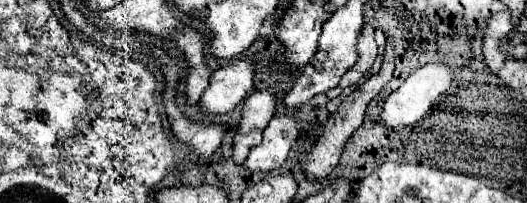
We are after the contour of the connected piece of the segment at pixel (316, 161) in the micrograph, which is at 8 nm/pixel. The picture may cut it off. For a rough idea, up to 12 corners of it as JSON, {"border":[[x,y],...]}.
{"border":[[394,40],[380,72],[330,114],[312,152],[300,158],[310,178],[338,166],[344,144],[362,126],[368,104],[390,82]]}

